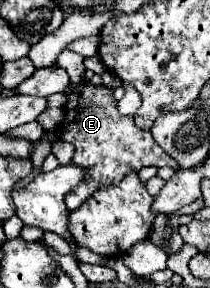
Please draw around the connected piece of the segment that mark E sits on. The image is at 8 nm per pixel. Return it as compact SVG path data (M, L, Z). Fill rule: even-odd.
M81 80L77 84L69 84L63 92L67 102L63 106L63 120L55 130L57 138L75 146L75 156L71 164L77 164L87 170L83 182L79 182L65 198L67 210L79 208L93 192L101 186L111 186L121 182L123 176L131 172L139 172L145 166L171 166L173 170L181 170L181 166L153 140L149 130L141 130L135 126L133 116L123 116L117 110L117 102L113 98L113 90L105 86L95 86L89 80Z

